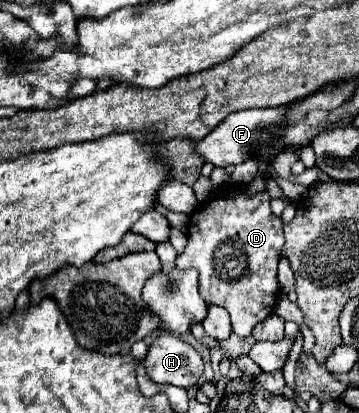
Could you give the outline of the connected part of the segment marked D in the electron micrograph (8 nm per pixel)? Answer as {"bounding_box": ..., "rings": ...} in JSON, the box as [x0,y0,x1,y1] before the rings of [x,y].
{"bounding_box":[177,191,285,337],"rings":[[[243,191],[231,193],[231,195],[217,193],[213,199],[203,203],[189,217],[187,247],[177,257],[177,269],[197,269],[199,271],[201,297],[205,299],[205,303],[225,307],[231,315],[233,333],[237,333],[241,337],[251,335],[251,329],[275,311],[277,297],[279,297],[277,263],[281,257],[281,249],[285,245],[285,237],[283,237],[283,223],[277,215],[273,215],[269,201],[271,201],[271,197],[267,191],[261,191],[255,195],[247,195]]]}

